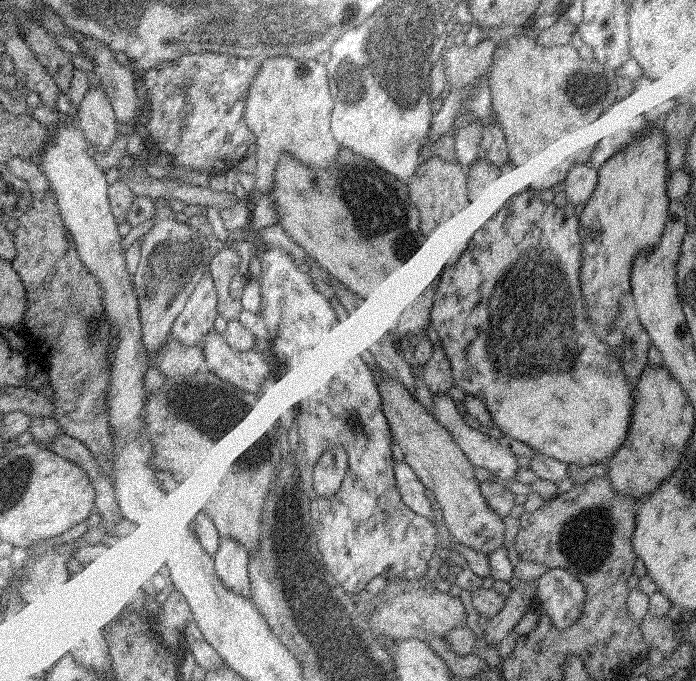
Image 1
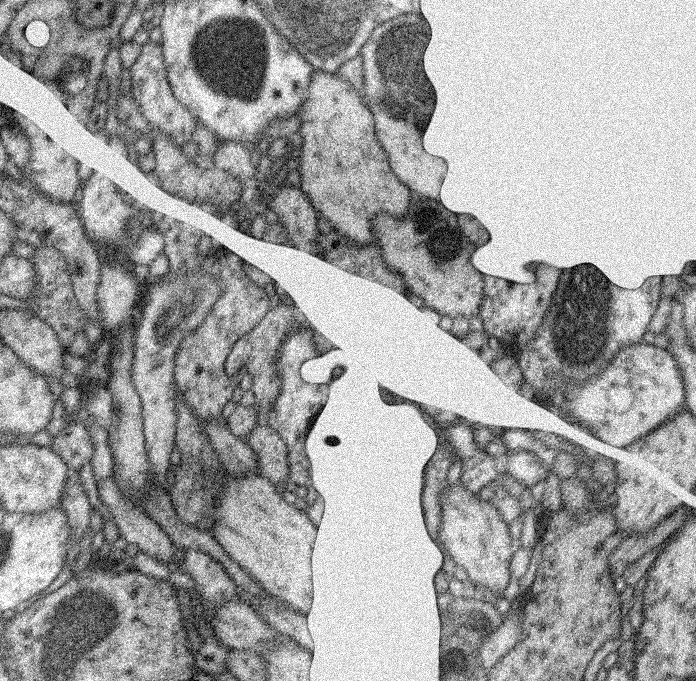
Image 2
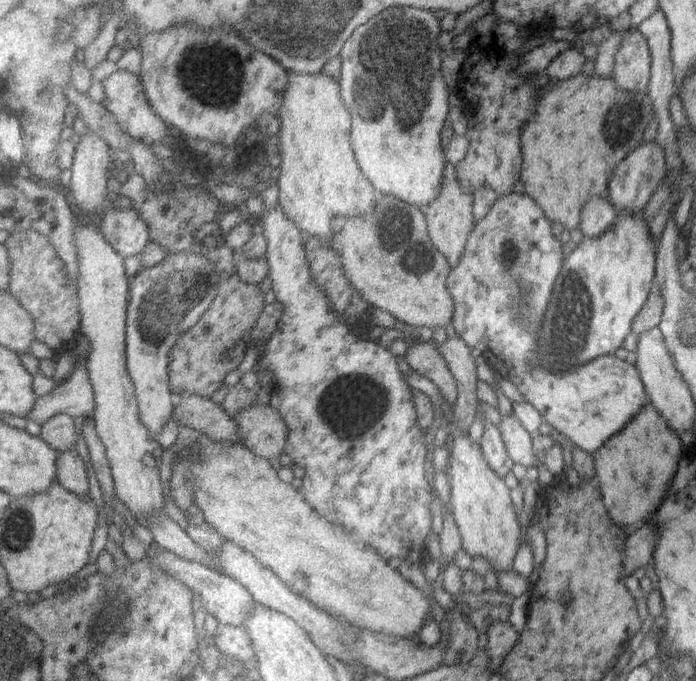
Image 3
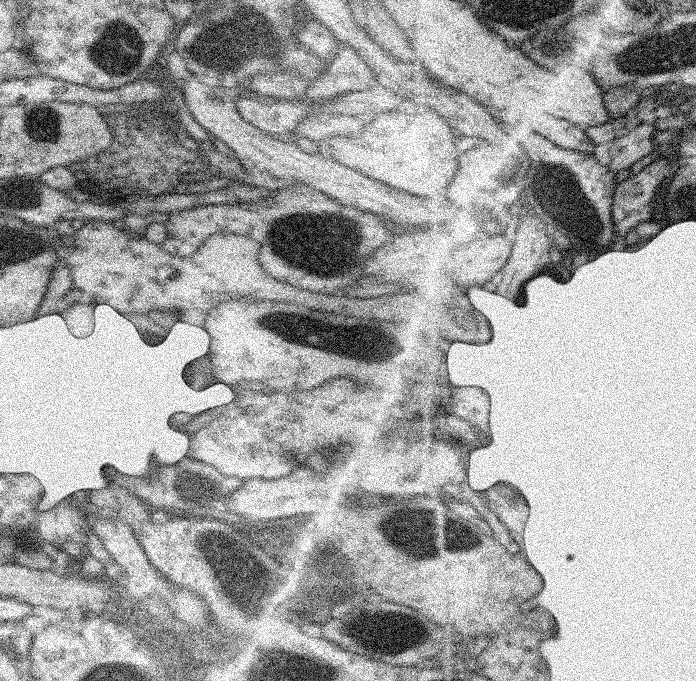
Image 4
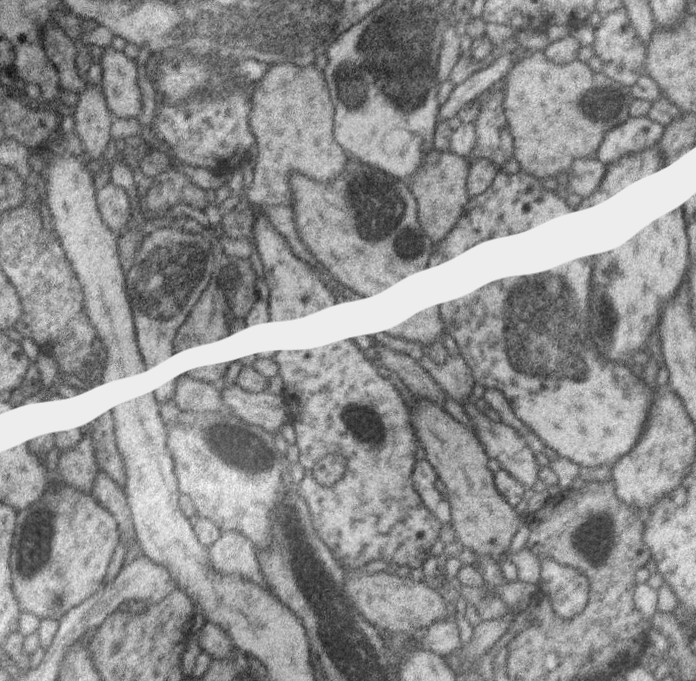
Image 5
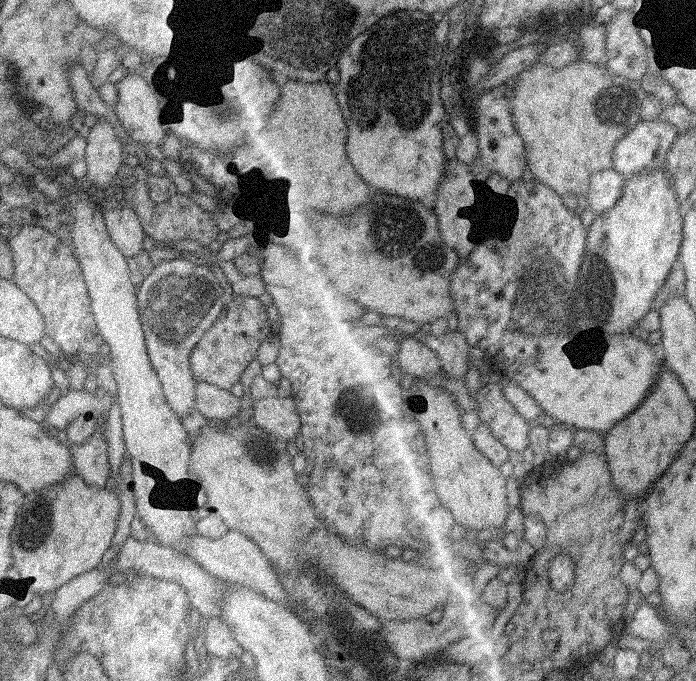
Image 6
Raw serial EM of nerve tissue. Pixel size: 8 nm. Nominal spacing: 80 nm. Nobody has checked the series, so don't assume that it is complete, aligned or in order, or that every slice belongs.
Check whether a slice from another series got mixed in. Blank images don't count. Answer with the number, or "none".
4

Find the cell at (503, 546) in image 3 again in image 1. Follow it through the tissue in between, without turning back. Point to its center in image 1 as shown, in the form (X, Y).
(428, 449)

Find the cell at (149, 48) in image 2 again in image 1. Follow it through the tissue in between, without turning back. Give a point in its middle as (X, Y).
(118, 84)

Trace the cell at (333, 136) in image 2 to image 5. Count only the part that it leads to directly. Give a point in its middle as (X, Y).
(292, 117)

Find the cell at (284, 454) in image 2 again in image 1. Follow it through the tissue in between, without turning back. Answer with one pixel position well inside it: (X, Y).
(250, 372)

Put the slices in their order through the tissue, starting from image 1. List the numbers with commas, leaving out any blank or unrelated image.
1, 5, 6, 3, 2

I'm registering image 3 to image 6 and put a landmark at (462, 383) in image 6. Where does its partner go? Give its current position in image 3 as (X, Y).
(466, 384)

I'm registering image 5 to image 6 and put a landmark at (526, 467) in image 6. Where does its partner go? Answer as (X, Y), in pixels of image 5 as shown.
(540, 503)

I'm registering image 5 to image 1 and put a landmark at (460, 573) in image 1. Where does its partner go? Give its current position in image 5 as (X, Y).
(461, 571)

